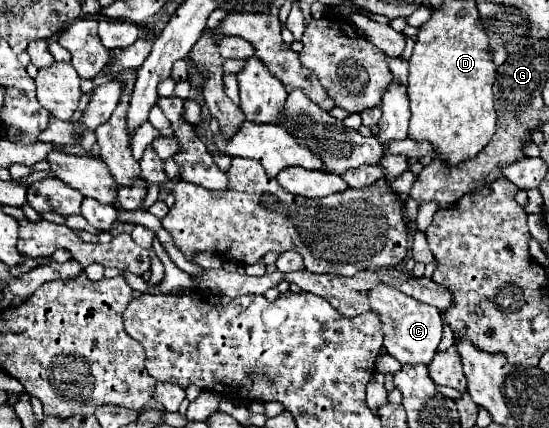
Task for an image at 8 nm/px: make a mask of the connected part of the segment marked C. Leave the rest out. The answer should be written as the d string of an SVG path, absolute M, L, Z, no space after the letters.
M376 286L370 290L370 306L378 310L382 330L384 330L384 348L396 358L400 364L428 364L442 338L442 318L436 306L418 302L398 290L390 290L388 286Z

